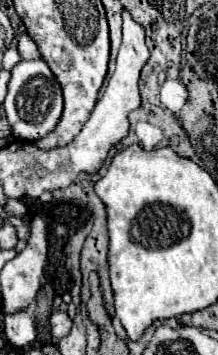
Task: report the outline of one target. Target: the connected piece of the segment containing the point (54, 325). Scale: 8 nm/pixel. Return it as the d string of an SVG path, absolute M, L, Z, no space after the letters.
M54 312L50 318L50 328L52 328L52 336L64 338L72 328L72 320L68 318L66 312Z

